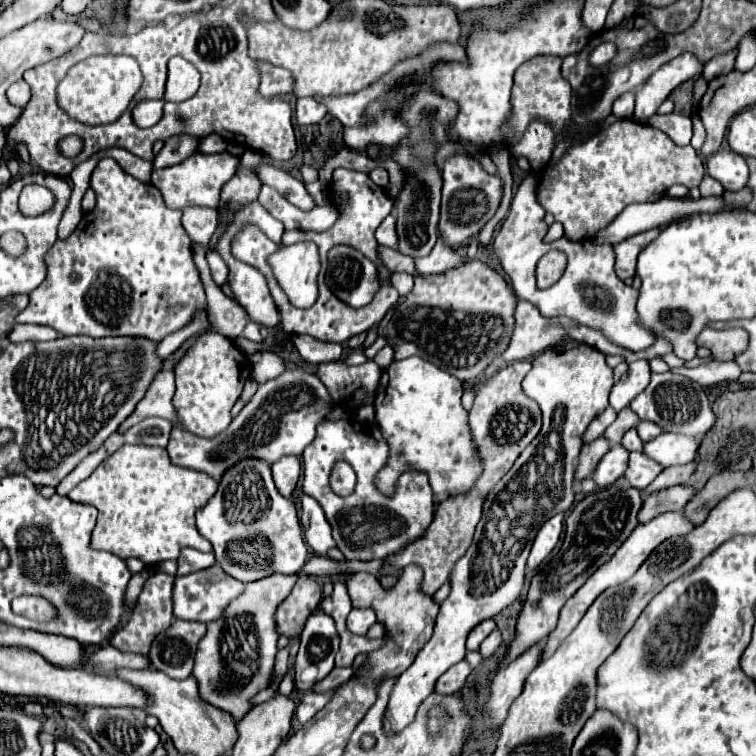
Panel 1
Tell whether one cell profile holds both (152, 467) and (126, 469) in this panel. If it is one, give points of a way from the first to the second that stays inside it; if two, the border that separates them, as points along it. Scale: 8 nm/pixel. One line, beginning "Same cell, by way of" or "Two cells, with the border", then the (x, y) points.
Same cell, by way of (139, 471)

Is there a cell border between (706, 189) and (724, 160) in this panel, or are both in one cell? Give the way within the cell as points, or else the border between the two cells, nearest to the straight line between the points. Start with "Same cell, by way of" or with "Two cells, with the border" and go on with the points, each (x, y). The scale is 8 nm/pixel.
Two cells, with the border (706, 173), (710, 175), (710, 177), (716, 179), (716, 181), (719, 181), (724, 186), (725, 190)

